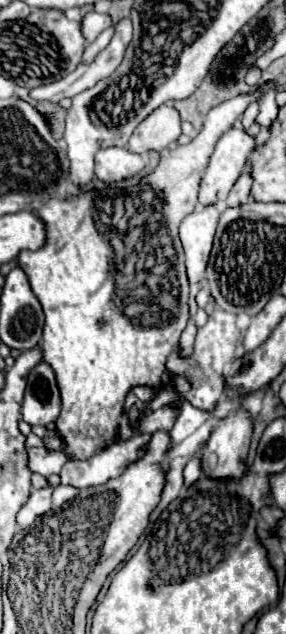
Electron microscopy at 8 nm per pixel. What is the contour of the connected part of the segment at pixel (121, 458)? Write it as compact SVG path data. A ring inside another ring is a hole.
M149 434L129 438L121 444L111 444L87 460L69 460L59 472L59 484L69 484L81 490L121 476L121 472L137 460L137 444L145 444L145 440L149 440Z

